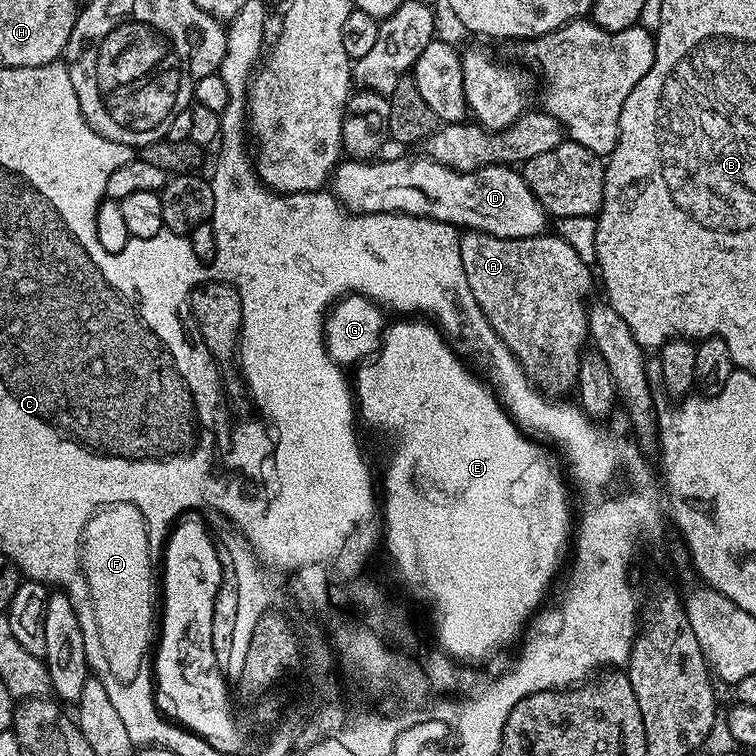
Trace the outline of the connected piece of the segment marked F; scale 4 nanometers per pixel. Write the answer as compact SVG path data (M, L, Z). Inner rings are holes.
M106 504L88 517L82 528L80 562L92 595L94 629L100 634L107 671L131 685L143 664L135 654L153 647L152 623L158 620L158 588L152 585L148 524L133 504Z

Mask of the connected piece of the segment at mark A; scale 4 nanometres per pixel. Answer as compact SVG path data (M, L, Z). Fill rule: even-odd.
M468 230L459 237L458 251L462 258L462 270L466 270L466 282L470 282L470 290L474 290L474 302L478 302L478 306L482 306L482 314L486 314L486 318L490 322L490 326L498 334L498 338L502 342L506 342L506 346L510 346L510 350L516 356L516 361L524 368L524 373L527 374L529 380L548 394L564 394L560 392L566 391L567 388L569 390L575 389L578 370L580 369L580 354L585 351L586 345L590 340L588 334L589 305L587 303L584 304L584 299L592 292L592 280L594 284L593 269L590 264L590 269L588 269L587 262L576 253L575 246L567 244L562 237L551 236L551 234L507 240L506 238L494 238L485 232Z

